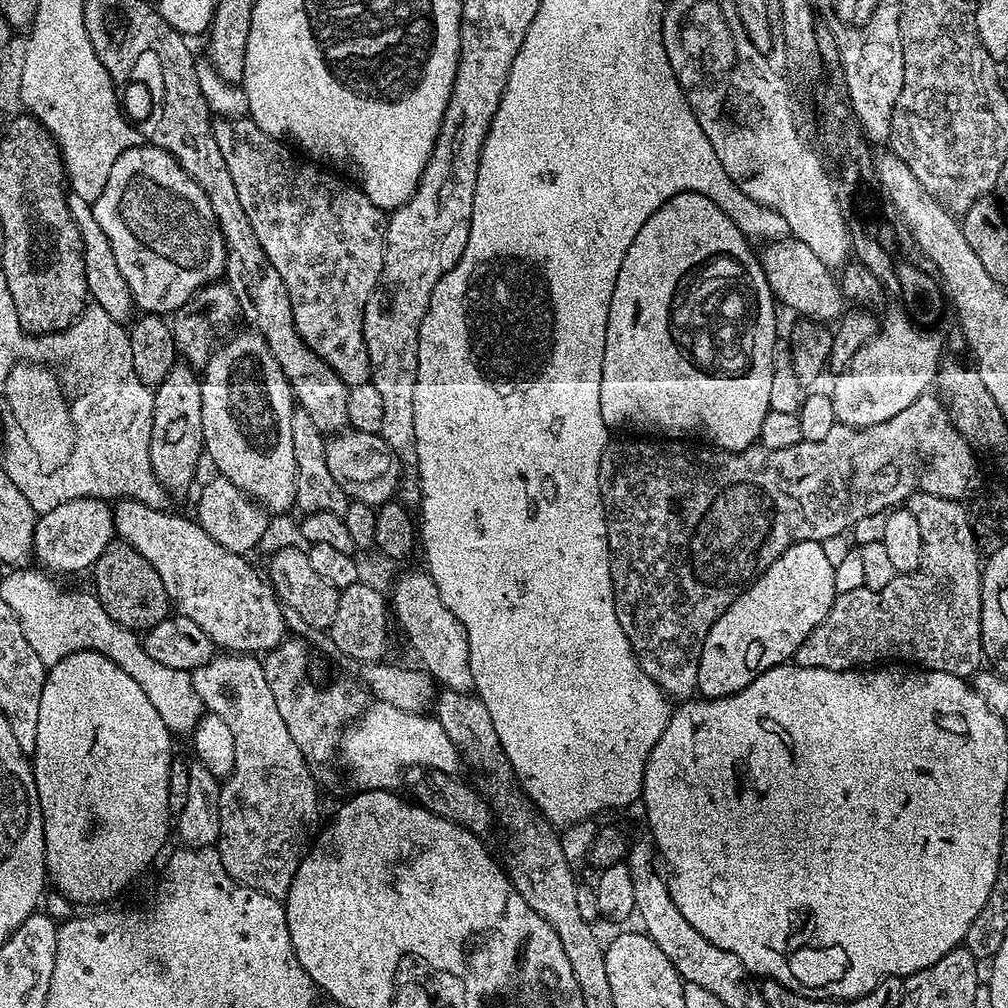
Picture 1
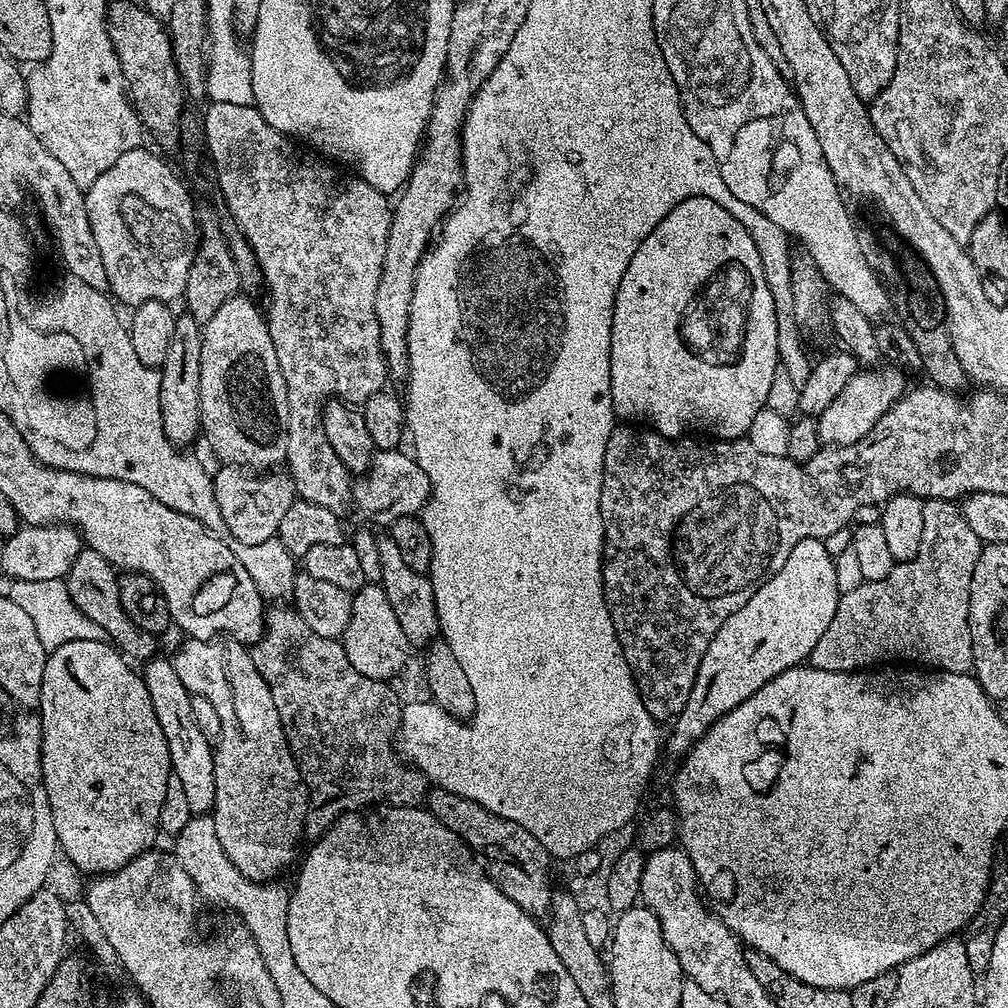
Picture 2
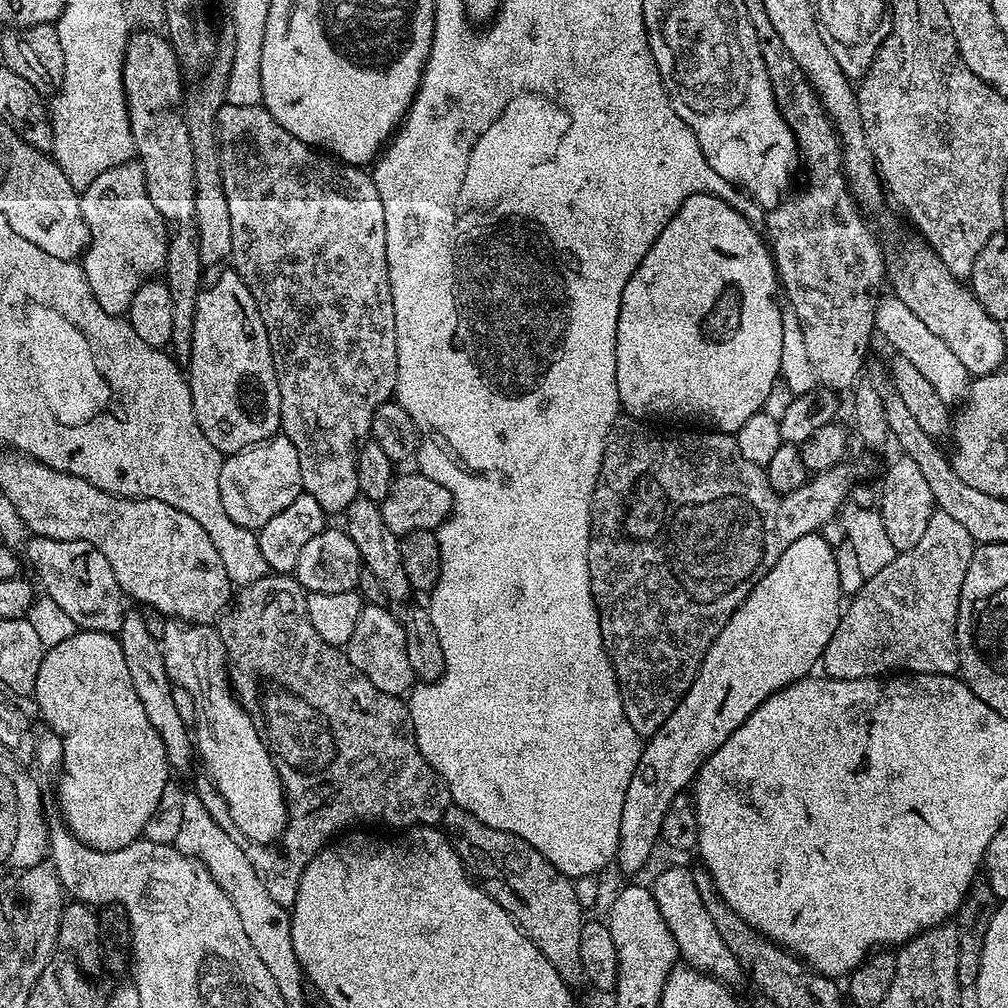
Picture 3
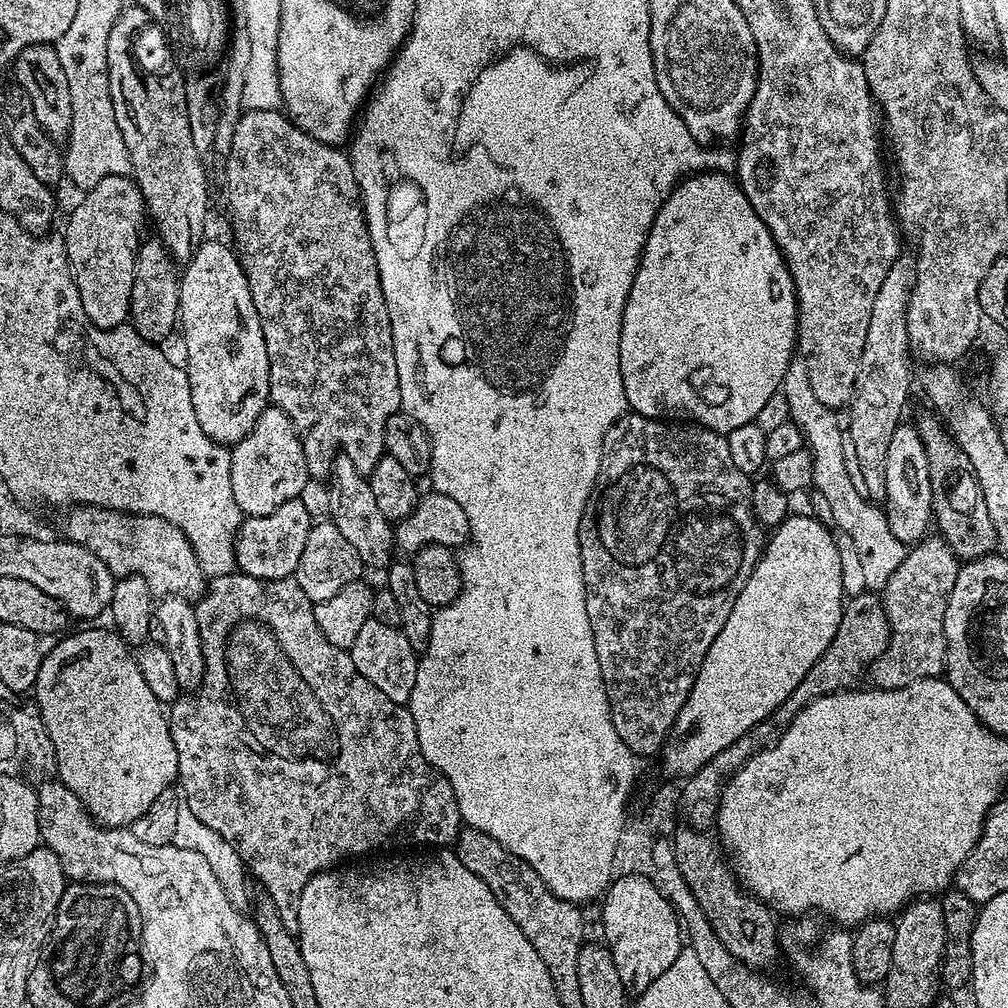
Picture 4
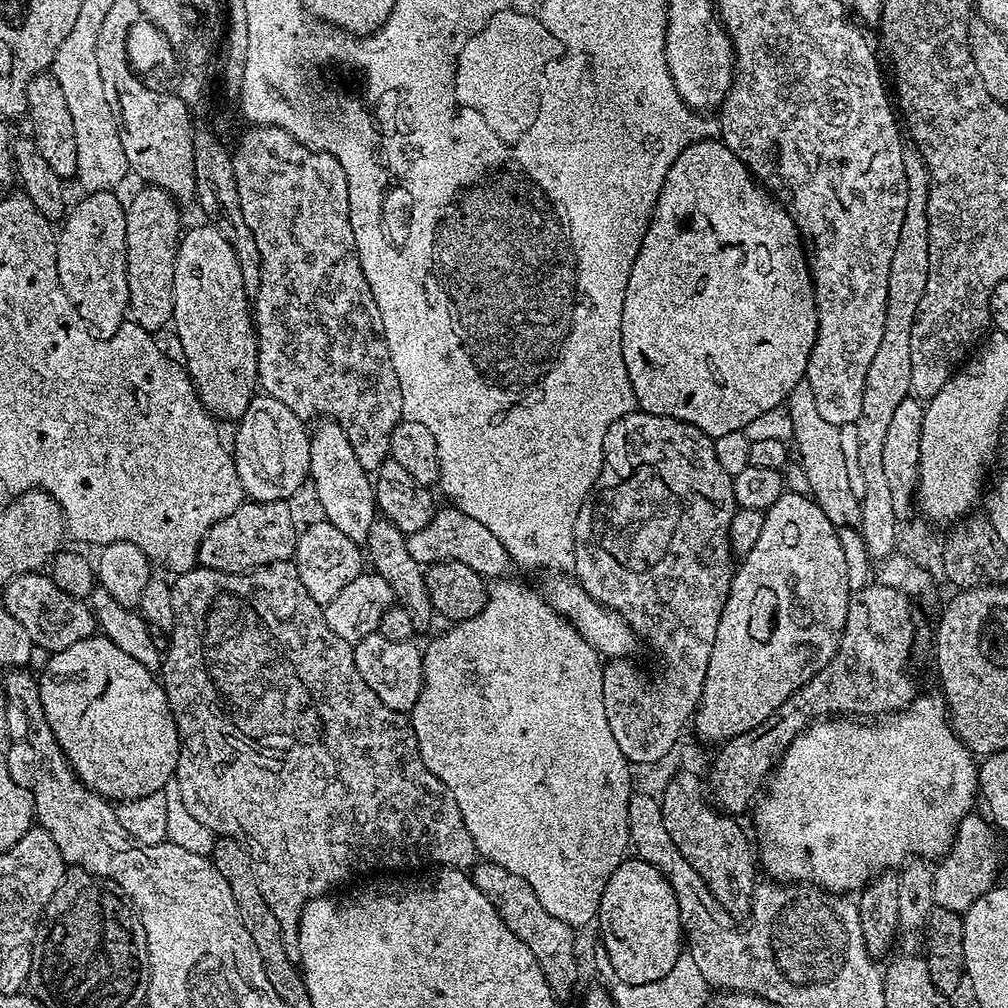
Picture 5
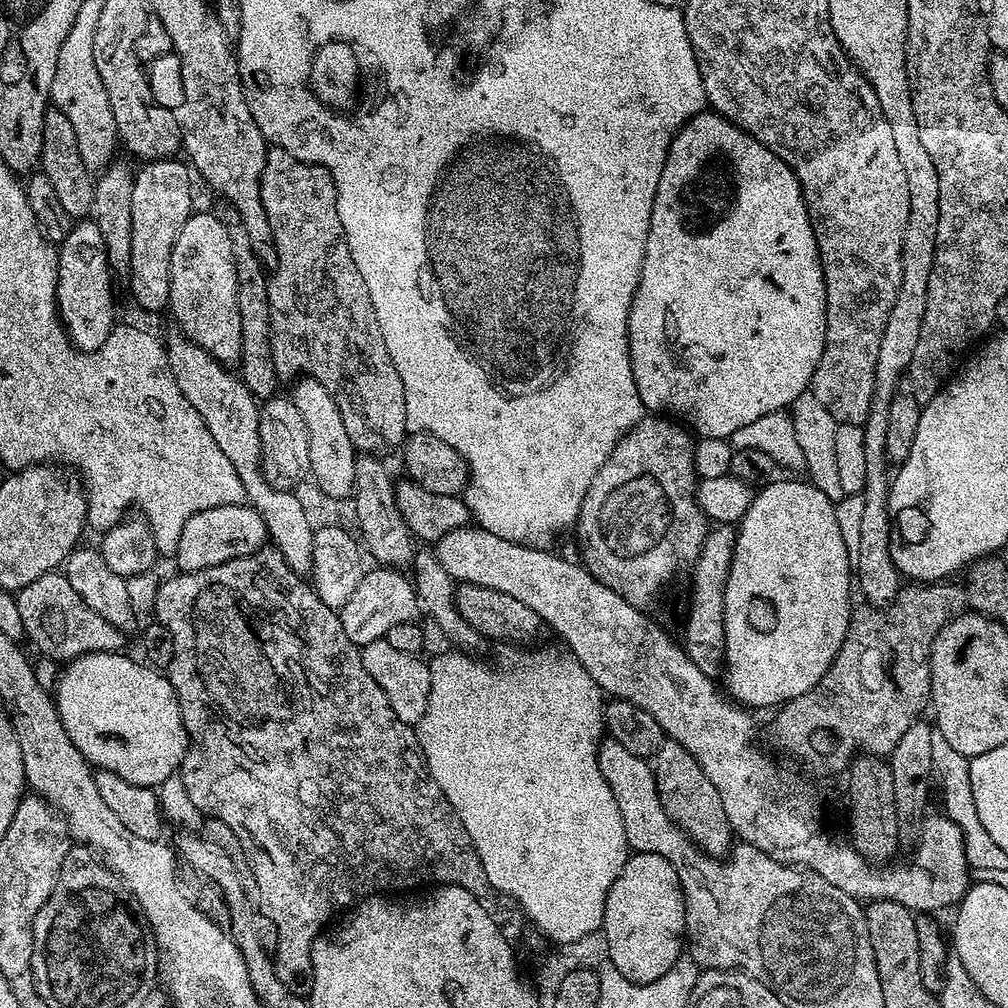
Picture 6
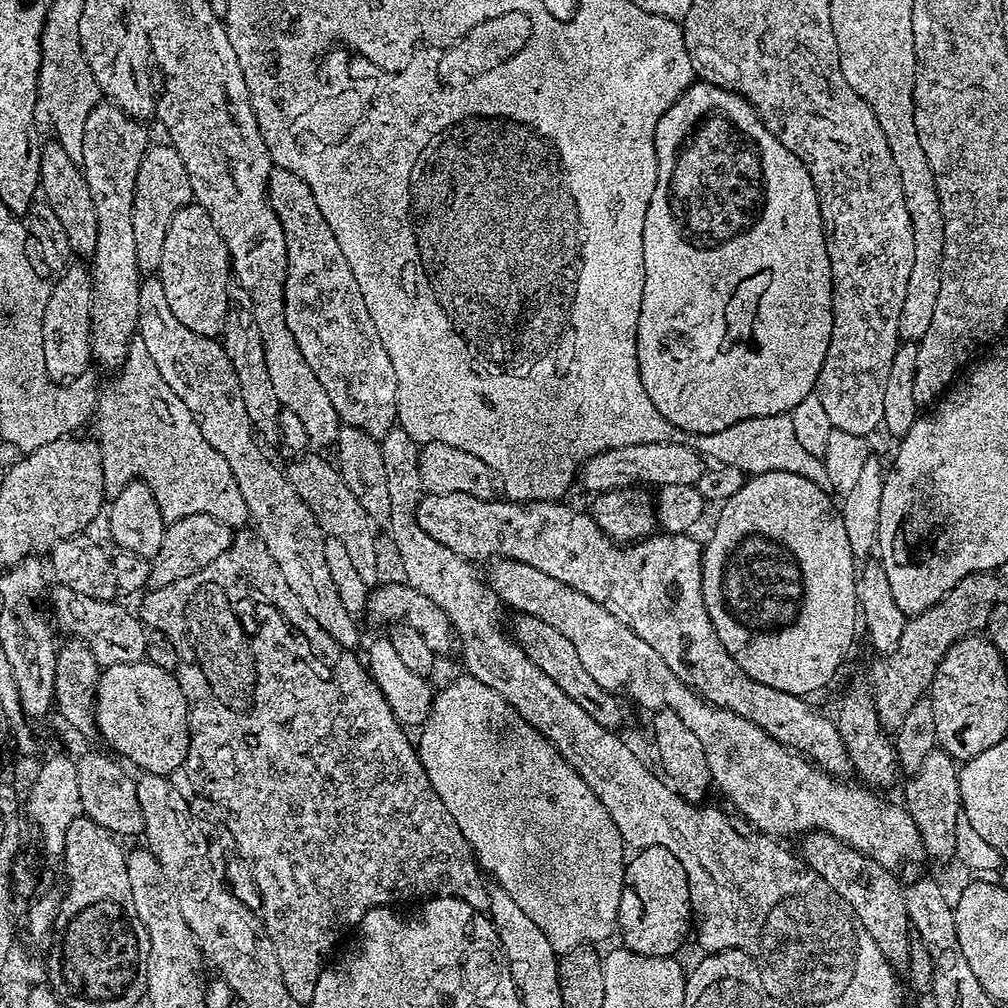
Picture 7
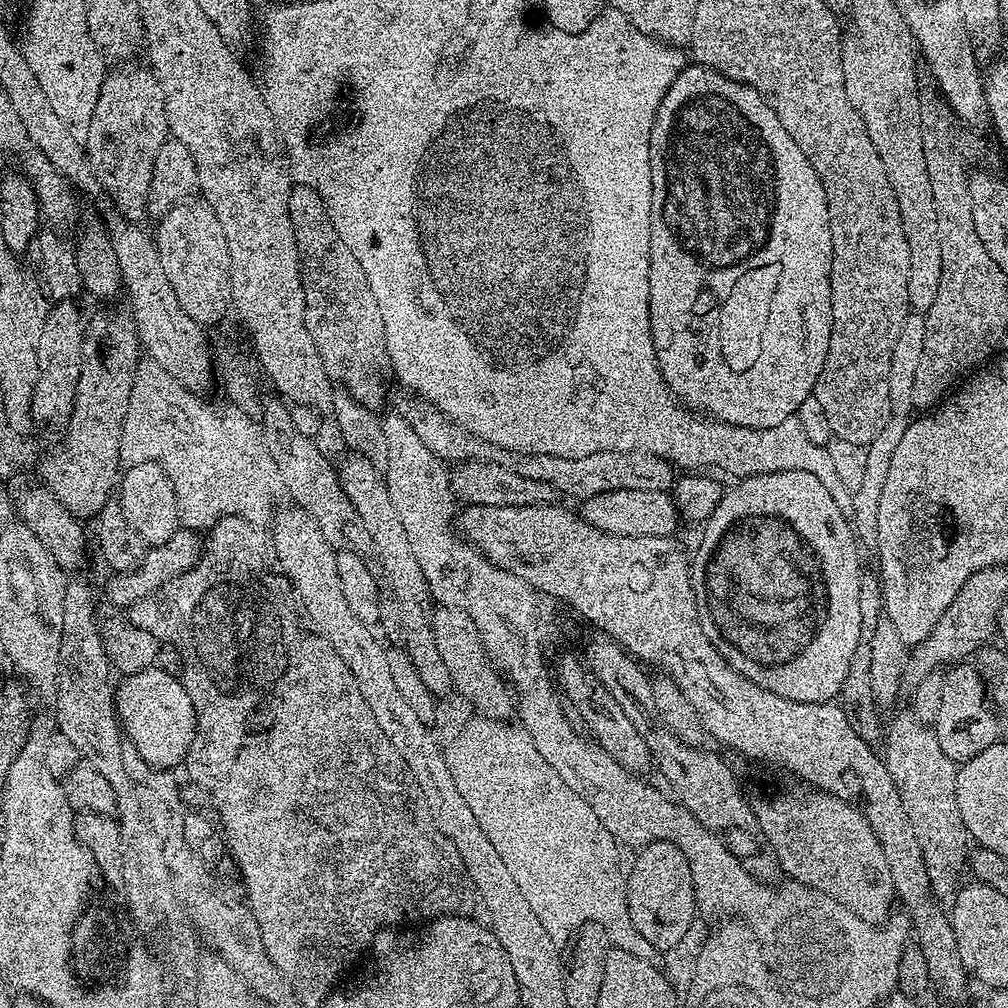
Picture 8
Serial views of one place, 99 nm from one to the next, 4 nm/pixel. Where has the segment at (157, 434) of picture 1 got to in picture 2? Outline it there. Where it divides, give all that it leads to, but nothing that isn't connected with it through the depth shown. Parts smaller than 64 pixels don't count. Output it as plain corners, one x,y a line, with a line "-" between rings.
187,314
177,315
176,321
174,322
174,335
170,337
170,347
166,349
166,358
160,363
159,369
160,373
160,405
162,406
162,430
166,430
166,438
170,443
177,446
188,446
195,436
199,437
201,435
202,429
200,426
200,375
202,374
202,326
201,323
193,316

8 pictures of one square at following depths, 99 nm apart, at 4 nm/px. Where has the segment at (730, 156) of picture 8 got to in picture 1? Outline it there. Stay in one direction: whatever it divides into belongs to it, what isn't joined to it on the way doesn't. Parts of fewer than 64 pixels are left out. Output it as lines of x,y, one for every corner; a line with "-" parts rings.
683,192
674,198
665,200
661,208
656,208
654,214
646,218
646,222
640,225
638,234
630,242
630,246
624,250
622,258
622,270
618,270
618,278
614,282
614,294
610,298
610,314
606,322
606,350
602,358
602,390
598,390
598,402
602,402
602,422
610,430
616,428
633,428
633,433
643,434
648,438
663,438
665,440
678,440
681,442
703,442
705,445
713,448
720,448
723,452
741,452
747,448
753,447
760,439
763,419
766,418
770,409
770,378
772,377
772,359
774,354
766,356
766,364
760,364
760,372
750,374
748,380
741,382
729,382
722,380
707,380
701,378
699,373
692,372
688,364
680,356
676,356
675,349
670,347
668,340
668,295
670,294
670,285
676,284
676,275
680,273
686,265
690,266
695,260
700,260
700,252
740,252
740,257
748,260
753,256
753,249
746,246
746,237
740,231
739,226
732,221
721,208
710,198
706,198
697,192

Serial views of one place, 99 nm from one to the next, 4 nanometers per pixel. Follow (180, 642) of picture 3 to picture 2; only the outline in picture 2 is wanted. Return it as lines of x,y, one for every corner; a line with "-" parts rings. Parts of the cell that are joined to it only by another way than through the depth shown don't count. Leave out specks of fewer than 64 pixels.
237,640
183,641
185,644
171,657
178,678
188,687
193,697
205,700
212,707
220,723
220,737
214,740
212,762
214,768
214,806
211,818
222,850
230,862
248,880
275,881
280,871
296,856
296,847
304,836
304,815
308,812
308,788
288,748
284,727
280,725
278,710
268,684
258,674
251,651

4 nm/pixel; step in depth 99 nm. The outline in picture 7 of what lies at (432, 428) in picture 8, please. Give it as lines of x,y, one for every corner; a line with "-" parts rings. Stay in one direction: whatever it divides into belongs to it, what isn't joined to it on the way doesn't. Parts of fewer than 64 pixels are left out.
667,440
662,443
642,443
634,446
616,447
594,455
584,464
580,474
580,480
592,491
592,494
603,494
609,491
621,491
632,484
656,484
657,487
666,485
699,485
701,478
708,471
708,464
705,457
696,451
691,445
676,444
674,440

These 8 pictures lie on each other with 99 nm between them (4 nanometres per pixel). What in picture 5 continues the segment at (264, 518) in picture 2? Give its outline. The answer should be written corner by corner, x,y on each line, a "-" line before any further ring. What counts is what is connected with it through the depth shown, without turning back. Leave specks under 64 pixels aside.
257,394
252,397
252,407
240,415
236,428
236,445
231,445
232,461
236,464
238,478
244,487
245,497
249,501
265,504
275,500
291,501
291,496
309,479
307,467
291,468
288,463
292,456
300,452
301,457
310,454
310,439
292,440
288,428
292,432
300,432
305,421
295,408
286,406
286,402
278,402
278,398

